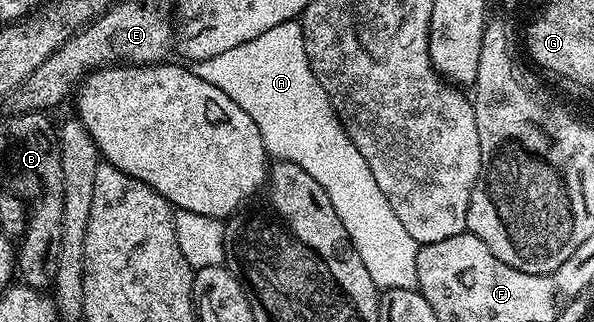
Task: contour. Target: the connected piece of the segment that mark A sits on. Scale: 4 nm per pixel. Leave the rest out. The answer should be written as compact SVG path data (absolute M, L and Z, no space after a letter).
M298 19L281 22L281 26L273 26L257 38L225 50L225 54L194 61L193 70L197 78L205 78L209 86L229 94L257 122L268 157L301 166L329 194L345 234L349 234L361 262L365 262L365 270L369 270L369 278L380 290L418 289L417 254L421 245L409 238L409 230L393 214L393 206L381 194L381 186L377 186L377 178L373 178L361 150L347 137L325 86L311 69Z

